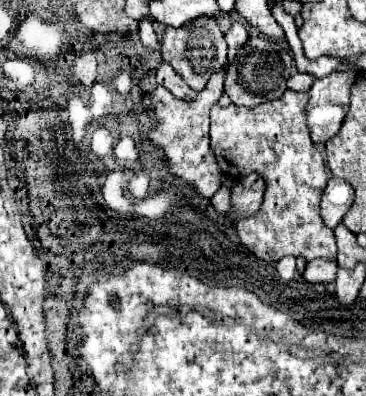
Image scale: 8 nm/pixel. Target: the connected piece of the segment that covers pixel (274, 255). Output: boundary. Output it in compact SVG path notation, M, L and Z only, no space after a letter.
M288 89L280 99L266 101L256 107L214 107L212 109L212 125L210 125L210 147L216 155L216 161L222 173L234 177L244 177L252 171L260 173L266 181L264 203L260 211L252 217L240 219L236 223L236 231L240 241L260 259L264 261L280 261L286 255L302 255L306 261L316 257L336 257L336 241L334 231L328 229L320 217L320 197L328 183L324 159L316 145L310 139L308 123L306 123L306 107L308 107L308 93L306 91L292 91Z

